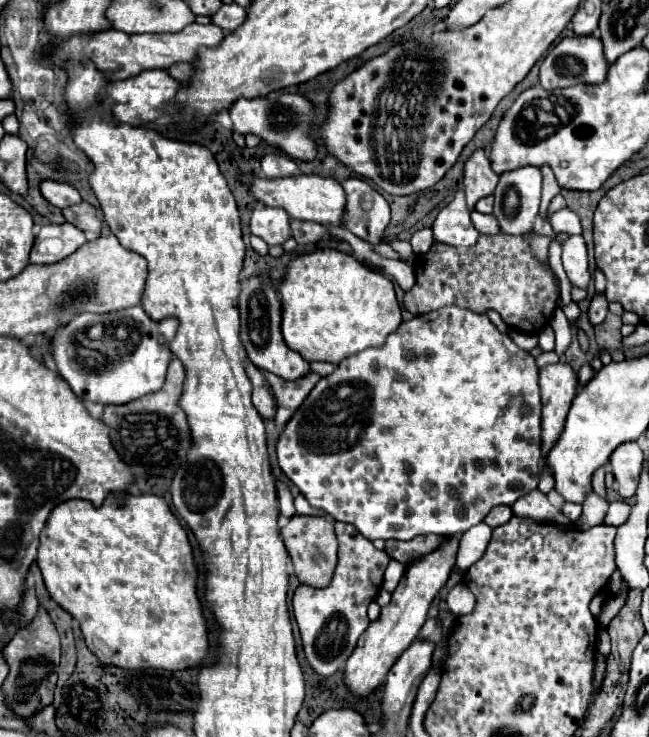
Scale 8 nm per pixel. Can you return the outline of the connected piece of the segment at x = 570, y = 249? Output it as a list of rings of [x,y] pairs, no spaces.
[[[574,235],[562,243],[562,263],[564,271],[574,287],[588,289],[590,271],[588,271],[588,253],[586,241],[582,235]]]

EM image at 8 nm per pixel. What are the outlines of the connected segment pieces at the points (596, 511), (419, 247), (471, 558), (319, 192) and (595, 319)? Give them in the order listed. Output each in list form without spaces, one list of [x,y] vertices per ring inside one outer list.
[[[590,493],[586,497],[586,501],[582,503],[582,515],[574,523],[574,527],[580,529],[580,531],[586,531],[586,529],[590,529],[594,525],[600,525],[600,523],[604,523],[606,513],[608,513],[608,503],[600,495]]]
[[[420,229],[420,231],[416,231],[416,233],[412,235],[410,243],[412,243],[412,249],[414,249],[416,253],[426,253],[426,251],[432,247],[432,243],[434,243],[432,231],[430,231],[430,229]]]
[[[484,521],[474,525],[460,537],[458,555],[456,555],[456,567],[460,573],[468,571],[468,567],[476,563],[480,555],[484,555],[484,549],[490,543],[490,537],[492,537],[492,529]]]
[[[296,175],[296,177],[284,177],[284,181],[268,181],[268,179],[256,179],[252,183],[252,193],[258,201],[270,207],[282,207],[292,219],[300,221],[314,221],[320,225],[332,225],[332,227],[344,227],[344,215],[346,215],[346,193],[342,185],[336,179],[324,179],[318,175]]]
[[[596,293],[596,295],[592,297],[590,309],[588,309],[588,319],[590,319],[590,323],[592,323],[592,325],[602,323],[604,317],[606,317],[606,313],[608,313],[608,299],[606,299],[604,293]]]

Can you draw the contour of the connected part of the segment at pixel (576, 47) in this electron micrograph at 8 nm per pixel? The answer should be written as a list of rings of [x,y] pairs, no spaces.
[[[594,35],[588,37],[564,37],[542,61],[540,65],[540,75],[538,83],[544,89],[564,89],[564,87],[574,87],[578,83],[586,85],[600,85],[606,79],[608,63],[602,53],[600,39]]]

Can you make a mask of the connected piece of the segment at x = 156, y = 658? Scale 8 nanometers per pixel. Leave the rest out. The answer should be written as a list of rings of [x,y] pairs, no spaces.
[[[124,493],[122,495],[108,495],[104,499],[104,503],[100,507],[92,505],[90,501],[84,499],[68,499],[60,505],[56,505],[40,533],[40,547],[38,547],[38,565],[40,571],[44,575],[44,583],[46,589],[50,593],[50,597],[60,603],[72,617],[78,619],[80,629],[84,629],[84,639],[88,649],[100,659],[100,663],[104,665],[118,665],[124,669],[168,669],[168,671],[184,671],[184,669],[192,669],[196,665],[200,665],[206,655],[208,655],[208,623],[204,617],[204,607],[202,601],[198,599],[196,593],[196,581],[198,581],[198,567],[194,561],[194,551],[190,547],[188,541],[188,533],[186,529],[180,525],[178,517],[172,513],[172,509],[168,507],[166,499],[160,495],[132,495],[132,493]]]

